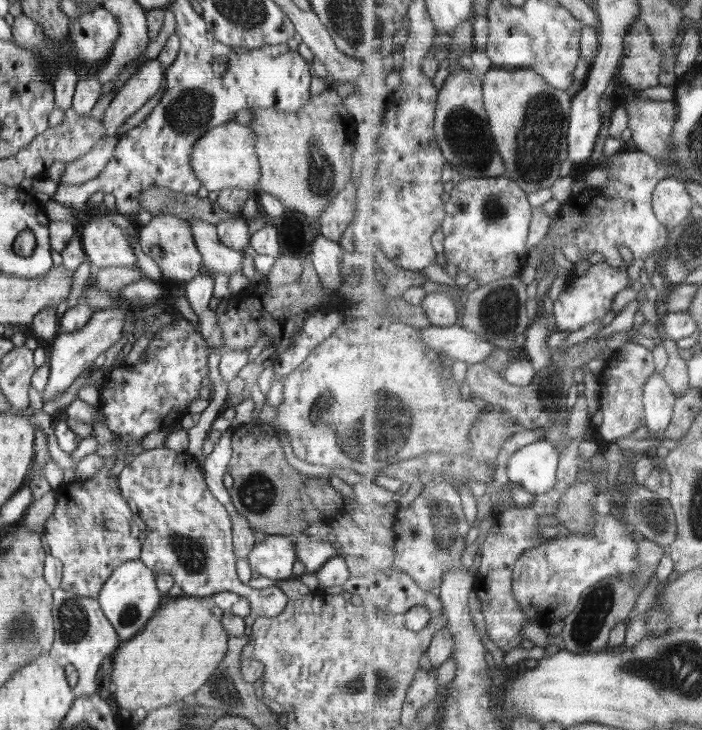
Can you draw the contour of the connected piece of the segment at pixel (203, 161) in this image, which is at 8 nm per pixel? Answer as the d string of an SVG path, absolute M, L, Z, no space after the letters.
M232 120L218 127L210 128L198 138L190 154L192 173L208 191L219 192L225 188L248 190L251 194L260 194L260 168L256 148L256 132L249 127Z

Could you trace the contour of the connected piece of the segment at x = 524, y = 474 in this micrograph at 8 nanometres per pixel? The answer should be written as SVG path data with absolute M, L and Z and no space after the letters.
M550 439L526 445L508 462L510 480L523 485L533 495L548 493L558 484L560 458L562 449Z

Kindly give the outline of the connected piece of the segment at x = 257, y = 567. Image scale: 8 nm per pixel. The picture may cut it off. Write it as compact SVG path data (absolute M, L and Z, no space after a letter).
M268 535L263 542L255 544L250 550L248 563L252 571L256 571L263 577L272 579L276 582L284 579L293 578L293 566L297 561L297 554L294 553L294 536Z

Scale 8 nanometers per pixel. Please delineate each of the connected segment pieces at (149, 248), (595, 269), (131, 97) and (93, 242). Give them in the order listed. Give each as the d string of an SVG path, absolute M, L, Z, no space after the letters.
M155 215L139 230L138 240L144 254L150 256L160 267L162 276L173 281L189 281L200 273L203 260L198 251L188 220L174 215Z
M608 262L595 263L584 275L574 272L574 278L568 283L569 287L562 292L555 302L555 318L558 329L567 332L580 330L596 320L604 318L612 312L616 296L630 288L631 272L627 268L612 266Z
M157 59L146 62L136 74L132 75L104 112L101 123L109 134L113 134L134 112L138 112L154 97L163 76L162 64Z
M108 217L92 218L82 230L81 241L94 269L136 266L136 253L128 233Z

